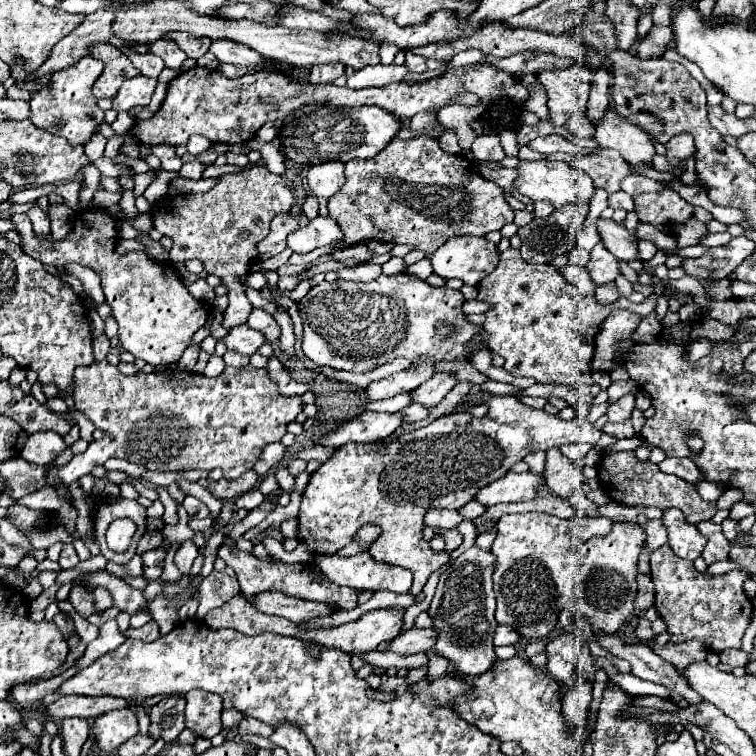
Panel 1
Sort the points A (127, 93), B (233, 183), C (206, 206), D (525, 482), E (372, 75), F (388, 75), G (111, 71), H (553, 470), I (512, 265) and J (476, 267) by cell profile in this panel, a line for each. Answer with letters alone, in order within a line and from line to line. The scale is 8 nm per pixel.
A
B C
D
E F
G
H
I
J

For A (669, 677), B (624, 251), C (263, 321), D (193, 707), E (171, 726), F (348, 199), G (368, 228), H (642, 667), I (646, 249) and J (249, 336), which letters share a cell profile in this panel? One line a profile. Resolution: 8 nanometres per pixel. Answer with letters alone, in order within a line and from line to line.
A H
B
C
D
E
F G
I
J

